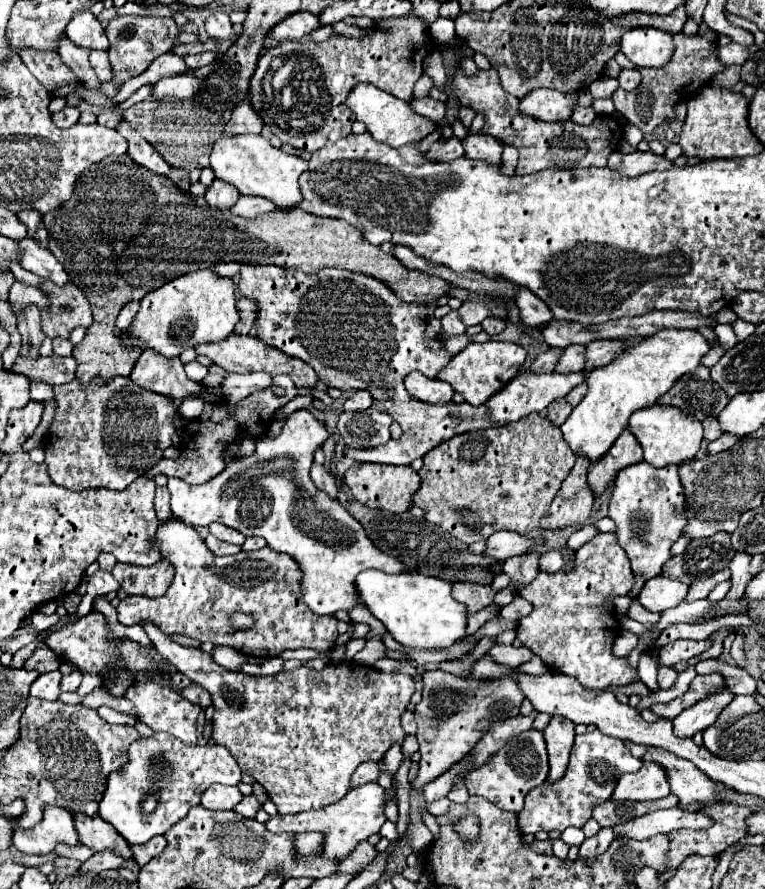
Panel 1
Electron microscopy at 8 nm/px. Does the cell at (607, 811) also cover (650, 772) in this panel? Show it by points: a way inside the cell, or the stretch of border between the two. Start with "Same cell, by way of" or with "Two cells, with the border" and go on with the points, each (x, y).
Two cells, with the border (612, 797), (614, 800), (617, 801), (650, 801), (661, 800), (662, 798), (665, 798), (666, 796), (669, 796), (672, 793)

